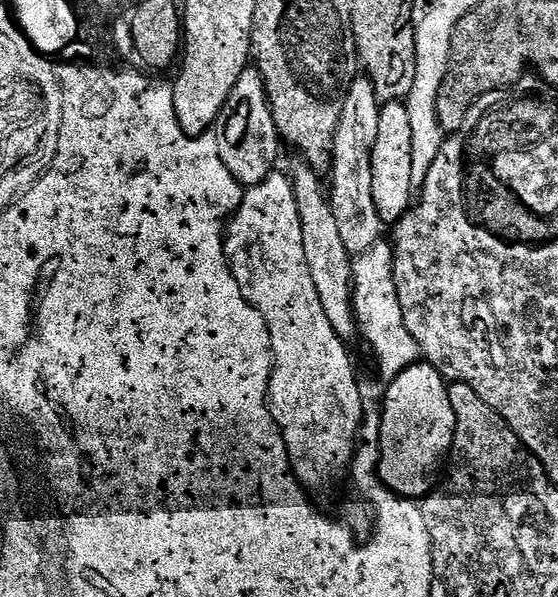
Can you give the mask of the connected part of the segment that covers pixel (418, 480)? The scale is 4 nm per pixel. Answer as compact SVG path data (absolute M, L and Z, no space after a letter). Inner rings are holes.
M417 362L387 385L381 402L382 414L380 410L380 425L376 430L380 451L376 473L383 486L395 494L421 500L435 485L436 475L454 442L454 413L447 383L430 363Z

